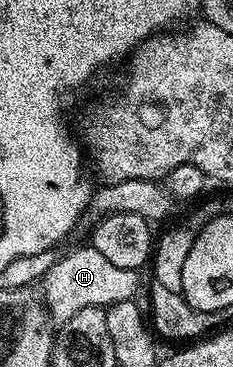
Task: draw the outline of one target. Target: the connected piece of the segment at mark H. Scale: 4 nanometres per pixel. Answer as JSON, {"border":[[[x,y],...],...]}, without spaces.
{"border":[[[91,246],[76,248],[68,252],[57,264],[52,264],[45,274],[48,283],[46,307],[53,325],[59,326],[70,322],[78,310],[87,308],[107,309],[109,304],[126,302],[137,294],[136,287],[140,280],[137,270],[126,270],[122,266],[113,266],[103,254],[98,254]]]}

